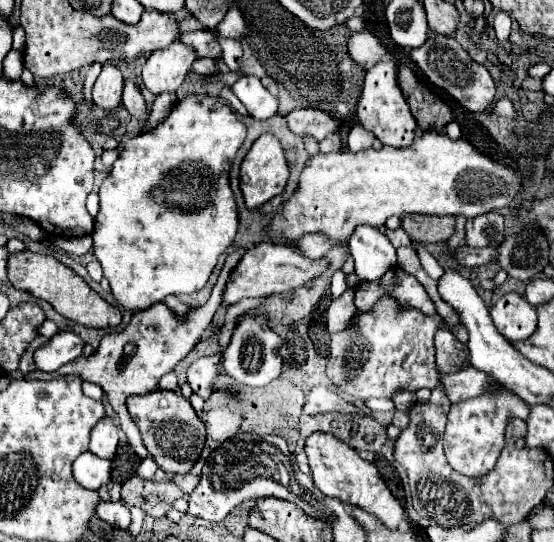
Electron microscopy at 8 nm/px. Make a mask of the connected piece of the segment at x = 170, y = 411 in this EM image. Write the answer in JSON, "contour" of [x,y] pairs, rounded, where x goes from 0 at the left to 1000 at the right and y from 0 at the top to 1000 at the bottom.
{"contour":[[[278,720],[267,727],[245,727],[231,734],[231,760],[245,779],[260,823],[285,860],[307,875],[339,875],[350,852],[361,845],[372,812],[368,779],[354,768],[343,742],[314,720]]]}

